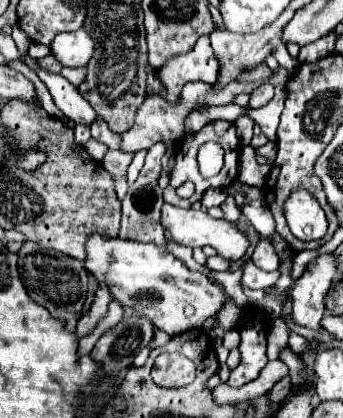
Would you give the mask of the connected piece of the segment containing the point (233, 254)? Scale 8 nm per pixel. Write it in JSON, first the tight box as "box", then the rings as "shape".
{"box":[161,202,249,260],"shape":[[[169,202],[163,204],[161,208],[161,226],[171,234],[171,238],[177,242],[177,244],[183,244],[183,246],[213,246],[217,250],[217,254],[225,260],[239,260],[245,256],[247,248],[249,248],[249,238],[245,232],[237,230],[231,222],[223,220],[223,218],[211,218],[207,212],[201,212],[201,210],[191,210],[191,208],[179,208],[179,206],[173,206]]]}

